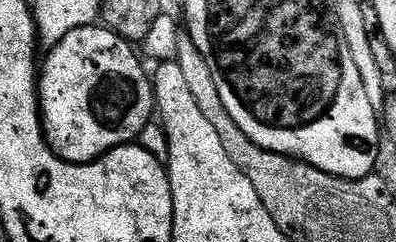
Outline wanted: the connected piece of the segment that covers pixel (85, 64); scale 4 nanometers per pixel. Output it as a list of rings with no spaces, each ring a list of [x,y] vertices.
[[[99,24],[87,25],[78,31],[70,31],[70,35],[66,35],[66,39],[62,39],[62,43],[58,43],[53,49],[47,50],[46,56],[43,58],[42,68],[38,73],[38,92],[40,95],[40,116],[44,126],[44,140],[54,153],[57,153],[63,161],[70,162],[71,165],[86,165],[90,161],[97,161],[104,154],[109,153],[111,149],[116,149],[119,145],[127,145],[135,142],[136,137],[148,125],[148,120],[153,120],[154,110],[156,109],[156,96],[152,94],[152,79],[149,70],[144,70],[144,65],[140,62],[140,57],[135,53],[133,42],[123,41],[118,34],[112,32],[107,27],[101,27]]]

